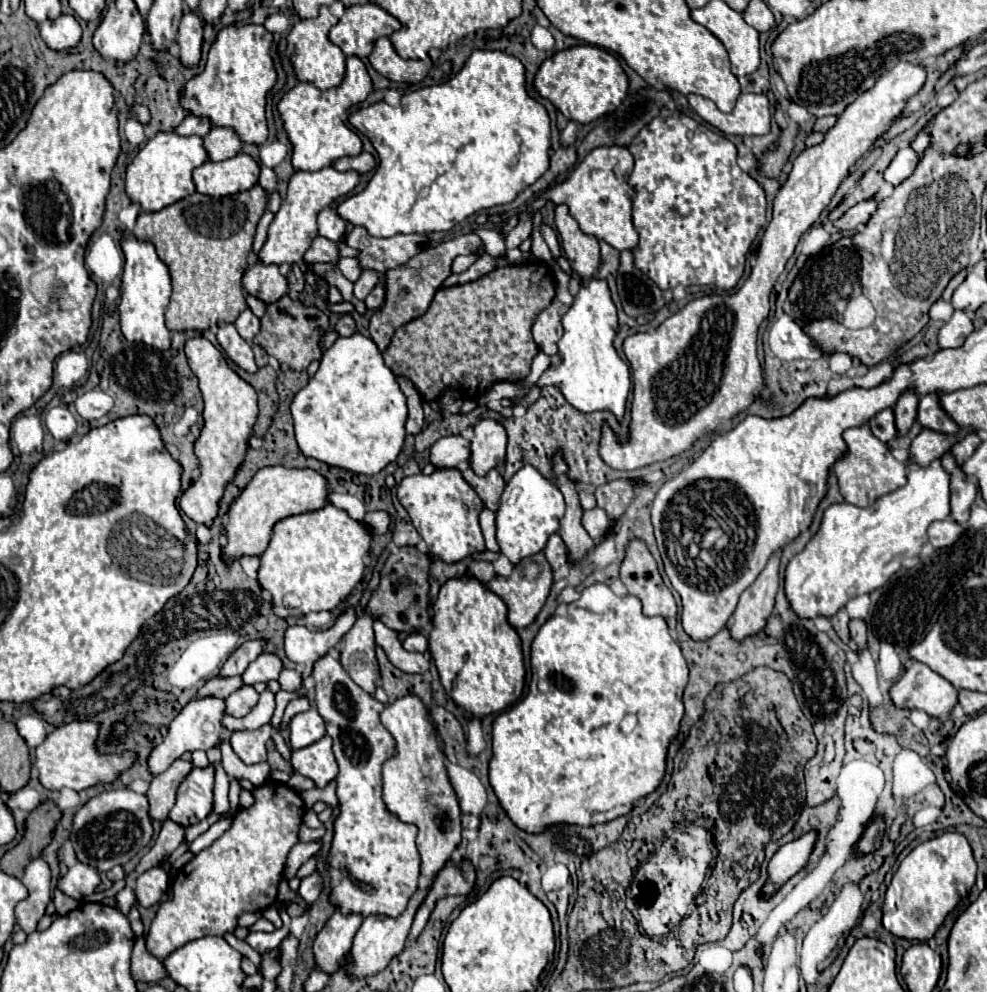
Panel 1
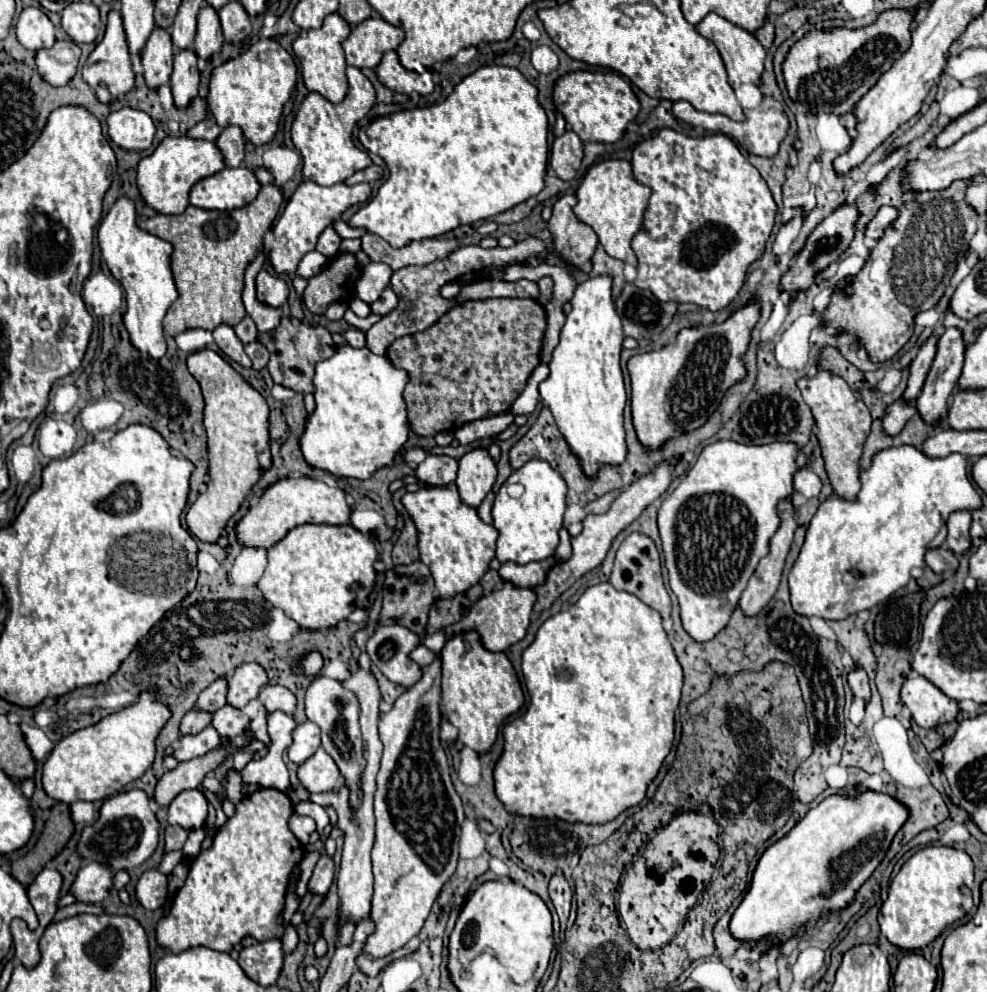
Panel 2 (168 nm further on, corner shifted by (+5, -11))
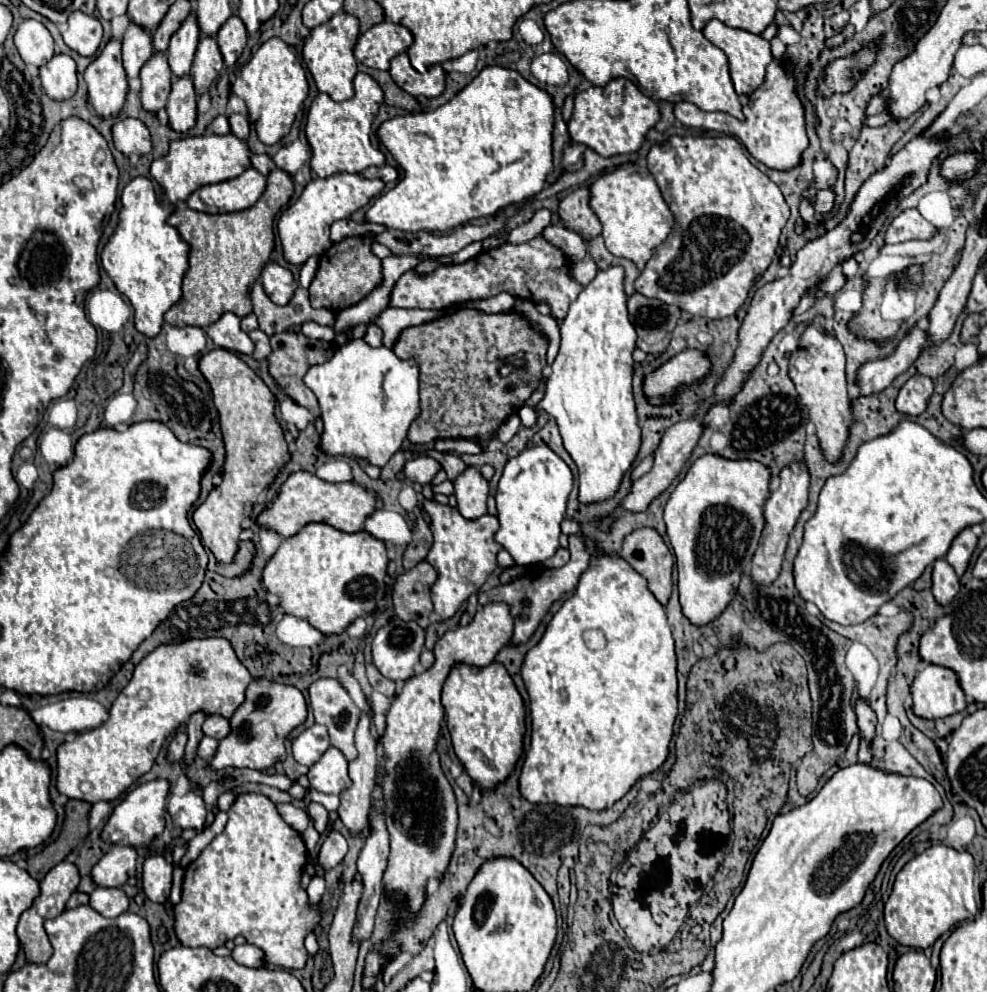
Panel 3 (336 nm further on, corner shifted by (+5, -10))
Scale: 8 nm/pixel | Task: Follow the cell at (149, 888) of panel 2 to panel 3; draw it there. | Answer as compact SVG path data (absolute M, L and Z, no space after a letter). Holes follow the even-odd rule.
M149 856L143 862L143 892L151 902L163 904L169 898L171 872L173 864L163 856Z

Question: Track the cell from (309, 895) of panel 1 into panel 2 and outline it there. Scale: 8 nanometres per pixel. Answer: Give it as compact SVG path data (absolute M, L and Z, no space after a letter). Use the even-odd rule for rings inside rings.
M321 853L315 869L313 869L313 877L309 881L309 891L317 893L317 895L325 895L333 883L333 875L335 875L335 863L327 853Z

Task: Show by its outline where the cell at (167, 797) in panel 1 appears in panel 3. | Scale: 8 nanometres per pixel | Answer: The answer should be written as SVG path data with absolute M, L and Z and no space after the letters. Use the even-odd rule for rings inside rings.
M253 680L247 688L245 702L231 716L231 732L219 742L215 756L207 762L207 770L253 768L263 770L283 760L285 736L307 718L307 704L295 686L285 686L269 680Z

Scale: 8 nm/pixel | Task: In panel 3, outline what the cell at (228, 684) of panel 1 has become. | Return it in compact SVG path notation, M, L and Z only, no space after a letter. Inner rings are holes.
M181 730L181 732L177 732L175 738L171 740L167 758L169 758L169 760L181 760L181 756L183 756L183 752L185 752L185 746L187 746L187 732Z

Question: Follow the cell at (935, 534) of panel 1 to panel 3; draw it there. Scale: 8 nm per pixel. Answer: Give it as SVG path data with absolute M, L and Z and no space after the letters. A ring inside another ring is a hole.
M945 558L935 560L933 564L933 594L939 604L949 604L959 592L959 576L947 564Z

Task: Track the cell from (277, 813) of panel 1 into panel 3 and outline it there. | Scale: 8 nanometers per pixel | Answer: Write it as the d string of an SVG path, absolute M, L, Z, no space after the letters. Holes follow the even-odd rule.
M239 794L227 814L229 822L225 830L185 868L181 902L175 906L175 936L183 946L205 946L215 950L225 946L227 940L243 934L249 944L267 954L267 962L281 968L303 968L307 960L303 940L319 922L319 906L311 908L307 892L299 886L299 876L307 862L305 842L299 832L283 822L275 804L263 794Z

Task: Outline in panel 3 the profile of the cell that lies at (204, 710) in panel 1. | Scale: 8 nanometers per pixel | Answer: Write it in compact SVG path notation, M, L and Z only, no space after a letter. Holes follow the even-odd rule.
M203 736L203 740L201 740L199 746L197 746L197 756L203 758L203 760L209 760L209 758L215 754L217 744L219 744L219 742L217 742L215 738L211 738L211 736Z

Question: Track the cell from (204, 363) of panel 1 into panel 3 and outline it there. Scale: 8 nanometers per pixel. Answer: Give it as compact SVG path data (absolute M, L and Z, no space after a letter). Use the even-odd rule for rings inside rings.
M215 348L201 356L199 370L213 390L213 402L219 412L219 426L225 442L225 464L223 482L209 492L201 506L195 508L193 522L203 546L207 546L217 560L231 562L237 552L245 506L255 502L277 472L289 462L289 452L283 430L275 418L275 396L241 358L229 350Z

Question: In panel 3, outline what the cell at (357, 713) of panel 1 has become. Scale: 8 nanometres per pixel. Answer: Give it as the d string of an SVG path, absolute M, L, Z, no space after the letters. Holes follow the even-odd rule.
M319 678L309 688L309 706L315 722L327 726L331 746L339 748L349 762L355 760L357 748L353 734L361 710L355 706L347 690L335 678Z

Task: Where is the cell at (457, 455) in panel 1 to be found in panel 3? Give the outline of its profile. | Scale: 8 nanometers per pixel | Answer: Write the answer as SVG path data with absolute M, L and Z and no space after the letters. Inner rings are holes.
M419 456L415 460L409 460L403 466L405 476L413 482L419 482L419 484L429 484L439 470L441 470L441 464L429 456Z

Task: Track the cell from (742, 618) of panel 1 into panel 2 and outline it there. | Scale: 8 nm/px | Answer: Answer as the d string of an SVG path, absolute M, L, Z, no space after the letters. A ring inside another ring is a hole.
M785 497L783 501L779 501L777 513L779 513L781 523L779 523L777 533L775 533L775 535L771 537L771 541L769 541L769 553L759 561L755 573L751 575L751 579L749 579L745 591L741 593L741 599L739 599L739 607L741 607L743 613L747 613L747 615L757 615L757 613L769 603L769 599L775 595L775 591L777 591L777 587L779 587L779 581L781 581L781 571L783 571L783 565L785 565L785 557L787 557L787 553L789 553L789 545L791 545L791 541L793 541L793 533L795 533L795 527L797 527L797 521L795 521L797 509L793 507L791 497Z

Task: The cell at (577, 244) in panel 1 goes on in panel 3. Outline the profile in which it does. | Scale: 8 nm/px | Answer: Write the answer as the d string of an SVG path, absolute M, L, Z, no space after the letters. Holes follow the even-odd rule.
M579 186L571 190L559 204L561 224L573 232L579 232L583 240L591 240L601 234L601 222L589 208L589 188Z

